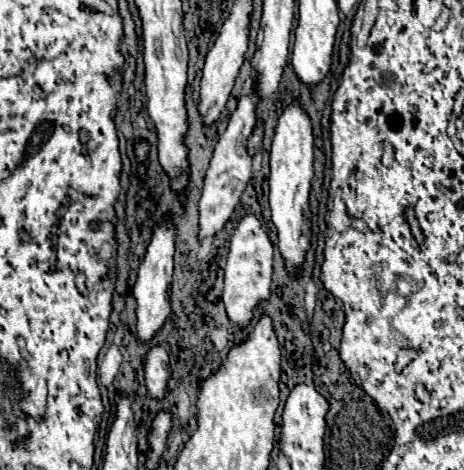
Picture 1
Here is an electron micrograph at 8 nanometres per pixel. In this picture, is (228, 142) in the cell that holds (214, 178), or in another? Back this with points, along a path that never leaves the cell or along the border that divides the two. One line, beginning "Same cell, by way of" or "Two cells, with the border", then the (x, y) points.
Same cell, by way of (220, 160)

